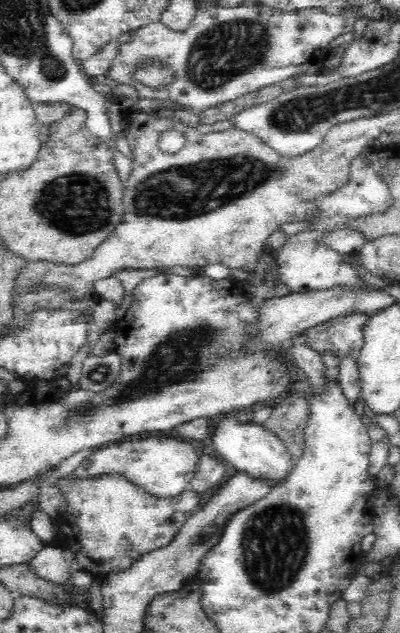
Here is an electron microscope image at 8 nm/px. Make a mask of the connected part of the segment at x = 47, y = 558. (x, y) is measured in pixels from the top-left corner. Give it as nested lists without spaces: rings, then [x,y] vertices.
[[[48,545],[30,563],[39,576],[64,584],[71,580],[72,570],[76,567],[76,554],[73,548]]]

